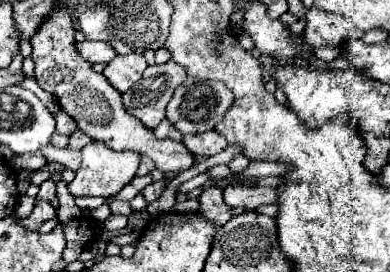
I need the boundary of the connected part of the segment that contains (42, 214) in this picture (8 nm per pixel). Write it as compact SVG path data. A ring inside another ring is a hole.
M41 200L34 206L34 212L30 218L20 220L20 226L28 230L36 230L44 220L52 220L52 218L56 218L56 208L48 200Z

